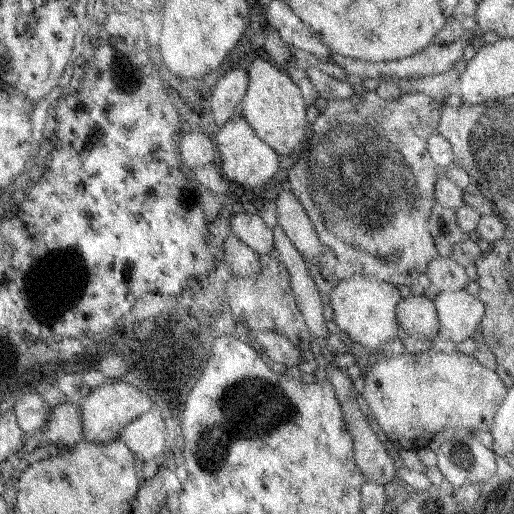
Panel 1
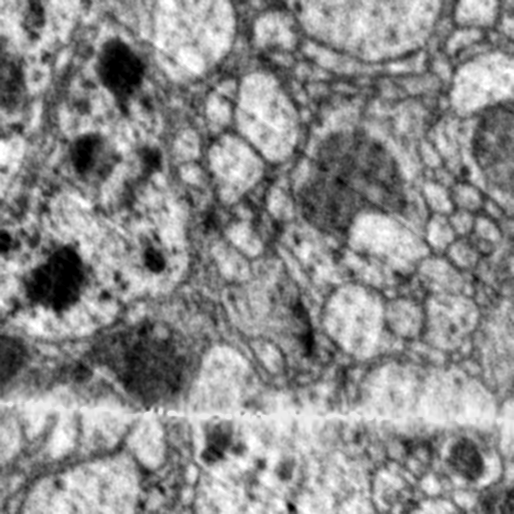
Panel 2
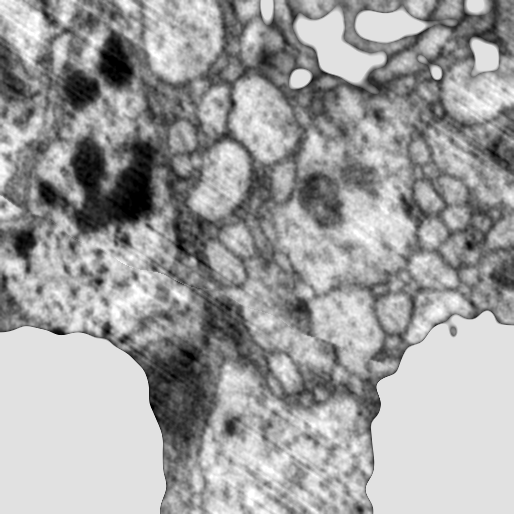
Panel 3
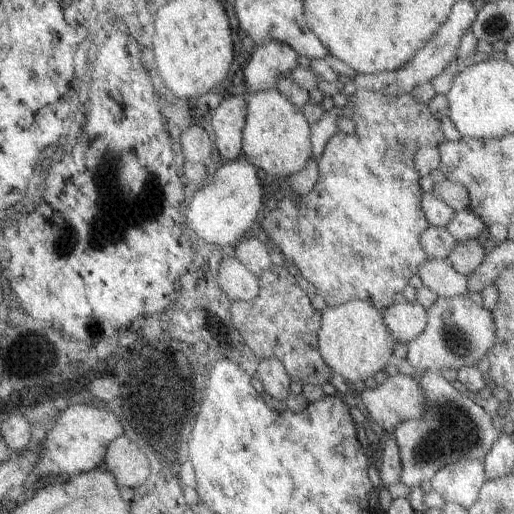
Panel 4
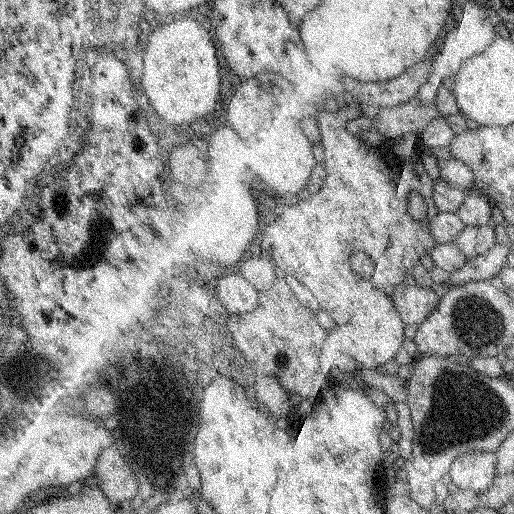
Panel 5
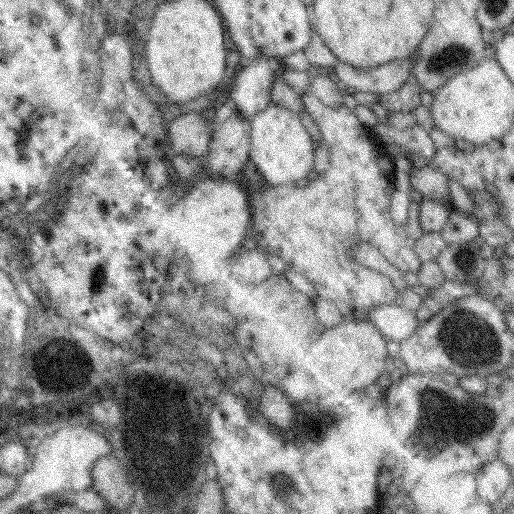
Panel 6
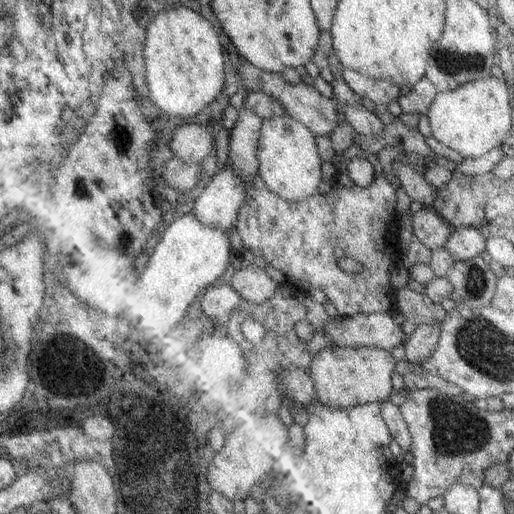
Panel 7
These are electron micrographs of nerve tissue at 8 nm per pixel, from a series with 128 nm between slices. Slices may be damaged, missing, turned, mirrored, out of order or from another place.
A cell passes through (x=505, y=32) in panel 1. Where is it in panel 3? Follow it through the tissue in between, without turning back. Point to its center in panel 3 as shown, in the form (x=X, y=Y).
(x=455, y=4)

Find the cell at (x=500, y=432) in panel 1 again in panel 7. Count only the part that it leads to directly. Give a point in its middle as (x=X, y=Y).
(x=492, y=513)

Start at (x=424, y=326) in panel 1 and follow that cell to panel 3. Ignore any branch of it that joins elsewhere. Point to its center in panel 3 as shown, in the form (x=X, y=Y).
(x=394, y=310)

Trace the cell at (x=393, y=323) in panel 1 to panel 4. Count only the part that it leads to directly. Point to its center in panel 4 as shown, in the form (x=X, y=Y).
(x=352, y=340)

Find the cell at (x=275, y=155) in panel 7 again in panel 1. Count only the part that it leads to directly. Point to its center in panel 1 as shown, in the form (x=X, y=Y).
(x=272, y=106)

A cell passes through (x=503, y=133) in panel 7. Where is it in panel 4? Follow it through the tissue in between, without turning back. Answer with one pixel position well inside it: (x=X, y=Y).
(x=492, y=99)

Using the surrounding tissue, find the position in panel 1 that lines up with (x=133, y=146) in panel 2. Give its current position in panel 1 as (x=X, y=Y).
(x=140, y=146)

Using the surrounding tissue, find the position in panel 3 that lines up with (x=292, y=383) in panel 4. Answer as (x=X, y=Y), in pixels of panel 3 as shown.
(x=304, y=389)

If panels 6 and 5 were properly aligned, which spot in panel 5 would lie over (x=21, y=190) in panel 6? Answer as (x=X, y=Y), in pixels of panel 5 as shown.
(x=3, y=202)

